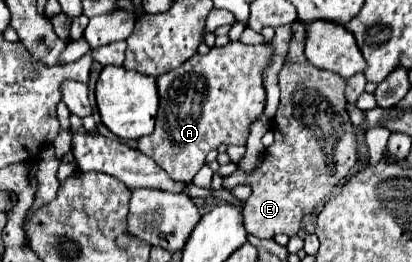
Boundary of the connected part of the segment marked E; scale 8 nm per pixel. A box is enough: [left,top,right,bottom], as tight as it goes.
[222,23,356,238]

